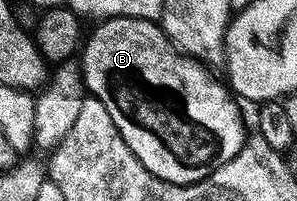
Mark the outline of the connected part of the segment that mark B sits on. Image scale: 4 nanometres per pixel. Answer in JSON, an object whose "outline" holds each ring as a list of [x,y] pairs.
{"outline":[[[116,17],[103,19],[94,32],[87,34],[80,51],[80,66],[87,92],[108,109],[120,137],[132,153],[156,177],[176,185],[188,185],[208,177],[220,165],[232,161],[248,142],[242,111],[235,92],[213,75],[207,64],[183,55],[153,19]]]}

